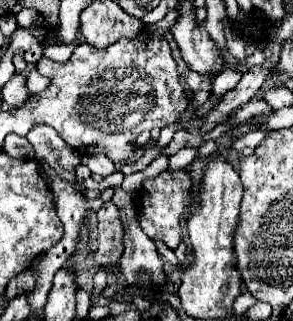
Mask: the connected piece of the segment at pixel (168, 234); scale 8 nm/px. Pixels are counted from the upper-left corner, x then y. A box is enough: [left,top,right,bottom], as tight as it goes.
[137,171,193,249]

